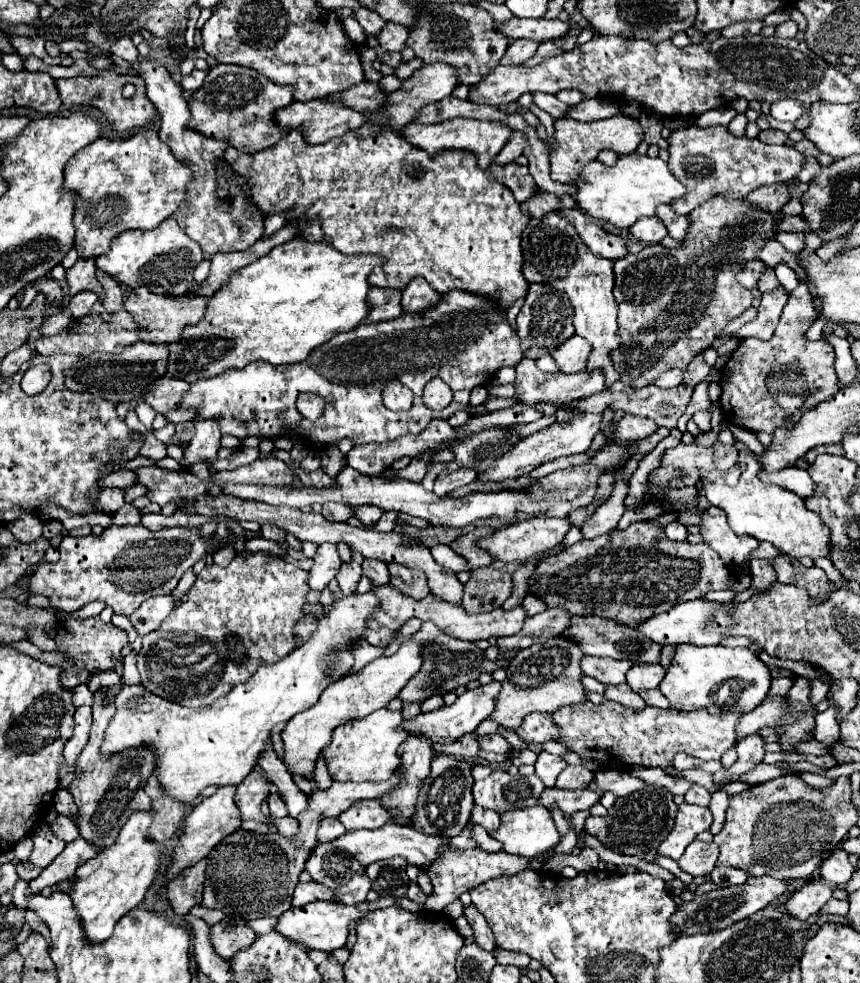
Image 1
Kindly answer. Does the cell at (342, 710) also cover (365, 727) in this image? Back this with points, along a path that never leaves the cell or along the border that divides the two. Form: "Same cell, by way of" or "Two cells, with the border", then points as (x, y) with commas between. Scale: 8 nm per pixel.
Two cells, with the border (321, 754), (322, 750), (333, 739), (333, 731), (337, 727), (347, 723), (348, 720), (360, 719), (380, 708), (386, 707)

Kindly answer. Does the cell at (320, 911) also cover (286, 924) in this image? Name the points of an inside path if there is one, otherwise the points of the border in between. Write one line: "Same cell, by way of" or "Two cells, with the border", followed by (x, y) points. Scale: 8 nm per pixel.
Same cell, by way of (305, 918)

